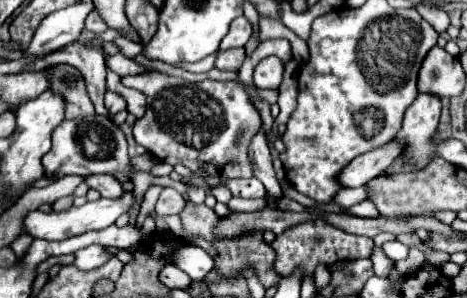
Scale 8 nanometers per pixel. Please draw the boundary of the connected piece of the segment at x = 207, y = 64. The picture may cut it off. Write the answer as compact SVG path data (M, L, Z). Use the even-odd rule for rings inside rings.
M207 56L199 62L191 62L191 64L175 64L187 72L209 72L213 68L213 62L215 62L215 56Z

